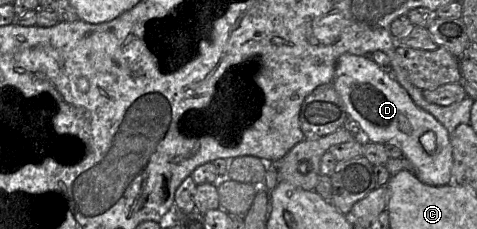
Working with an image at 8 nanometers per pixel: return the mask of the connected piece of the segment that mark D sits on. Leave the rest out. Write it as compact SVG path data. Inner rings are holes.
M342 54L335 67L332 84L345 109L369 140L394 144L413 165L413 173L424 184L443 186L452 183L452 146L447 129L430 113L417 106L408 92L382 70L370 56Z

